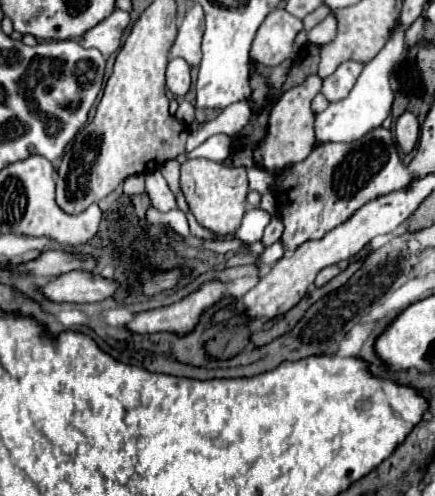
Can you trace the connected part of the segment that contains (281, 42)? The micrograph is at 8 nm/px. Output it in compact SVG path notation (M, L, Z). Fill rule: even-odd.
M275 8L255 34L251 60L265 66L279 66L285 60L293 60L297 54L295 38L301 30L301 18L295 18L285 8Z

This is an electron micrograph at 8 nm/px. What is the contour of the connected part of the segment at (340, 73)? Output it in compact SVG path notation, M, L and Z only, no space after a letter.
M343 62L331 76L327 76L323 80L321 94L329 102L337 102L337 100L345 98L351 92L361 68L363 68L363 64L359 64L359 62Z

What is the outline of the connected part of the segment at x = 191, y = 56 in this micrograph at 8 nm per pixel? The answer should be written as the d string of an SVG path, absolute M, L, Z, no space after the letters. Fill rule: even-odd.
M193 4L193 8L185 14L179 34L171 48L171 58L183 58L189 66L199 66L201 62L201 36L205 30L203 22L203 8L199 4Z

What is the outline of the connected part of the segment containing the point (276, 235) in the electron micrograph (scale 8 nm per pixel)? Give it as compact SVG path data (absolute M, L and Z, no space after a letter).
M273 216L269 226L265 228L265 234L263 234L263 244L265 246L271 246L273 242L279 242L283 236L283 220L279 216Z

